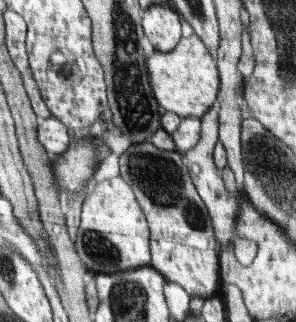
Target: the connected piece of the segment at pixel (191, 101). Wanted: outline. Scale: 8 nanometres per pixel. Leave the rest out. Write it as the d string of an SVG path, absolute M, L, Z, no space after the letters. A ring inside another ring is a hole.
M197 34L183 36L167 53L157 51L148 59L148 68L152 76L153 92L163 110L172 111L181 119L187 116L200 119L217 103L221 87L219 67L204 40Z

